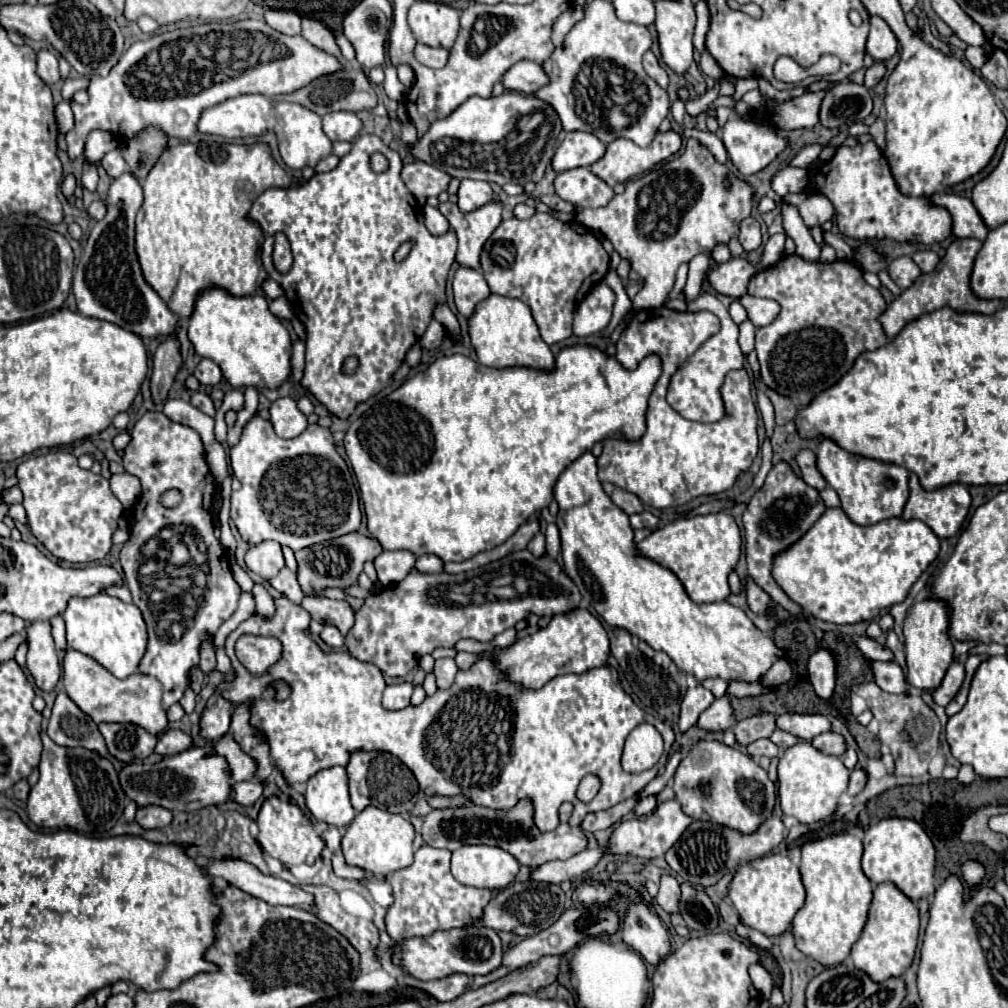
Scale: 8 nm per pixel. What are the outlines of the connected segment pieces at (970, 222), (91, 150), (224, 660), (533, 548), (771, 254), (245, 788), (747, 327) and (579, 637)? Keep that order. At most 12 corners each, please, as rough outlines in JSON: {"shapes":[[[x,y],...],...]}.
{"shapes":[[[934,195],[932,203],[946,207],[954,219],[956,237],[984,241],[990,229],[970,199]],[[94,129],[86,139],[84,157],[98,163],[116,149],[116,135]],[[214,647],[218,655],[218,671],[232,673],[232,663],[224,647]],[[544,533],[530,539],[528,549],[536,557],[544,555]],[[776,233],[764,245],[760,267],[774,265],[784,249],[784,233]],[[260,781],[234,783],[234,801],[252,805],[262,795]],[[740,323],[738,343],[744,355],[754,349],[756,327]],[[590,611],[494,655],[526,689],[558,675],[602,667],[608,635]]]}

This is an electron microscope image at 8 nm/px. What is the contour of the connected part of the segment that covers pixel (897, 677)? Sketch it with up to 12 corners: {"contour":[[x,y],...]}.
{"contour":[[874,661],[876,683],[884,691],[908,695],[906,673],[896,661]]}

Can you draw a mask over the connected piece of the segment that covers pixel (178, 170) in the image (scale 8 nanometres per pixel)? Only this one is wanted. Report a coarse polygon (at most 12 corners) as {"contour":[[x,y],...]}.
{"contour":[[180,143],[142,181],[136,253],[188,319],[252,295],[266,143]]}

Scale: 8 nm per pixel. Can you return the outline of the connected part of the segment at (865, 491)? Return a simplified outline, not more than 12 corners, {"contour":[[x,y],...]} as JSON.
{"contour":[[820,441],[820,473],[854,523],[902,515],[908,471]]}

